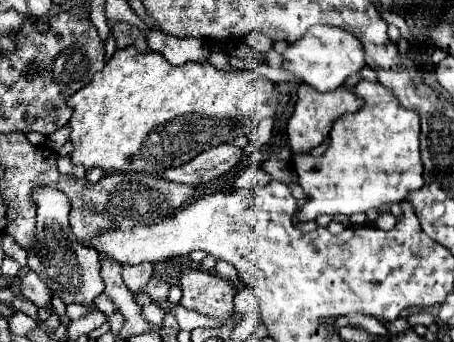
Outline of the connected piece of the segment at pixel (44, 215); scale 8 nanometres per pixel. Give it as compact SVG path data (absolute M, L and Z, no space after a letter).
M40 187L34 191L36 201L36 239L26 249L28 253L28 267L38 273L38 277L48 285L48 289L60 299L80 305L92 305L94 299L104 293L104 281L100 277L100 259L98 251L92 247L86 247L78 243L76 235L72 233L68 225L68 213L70 203L68 197L62 195L62 191L52 191L48 187Z

